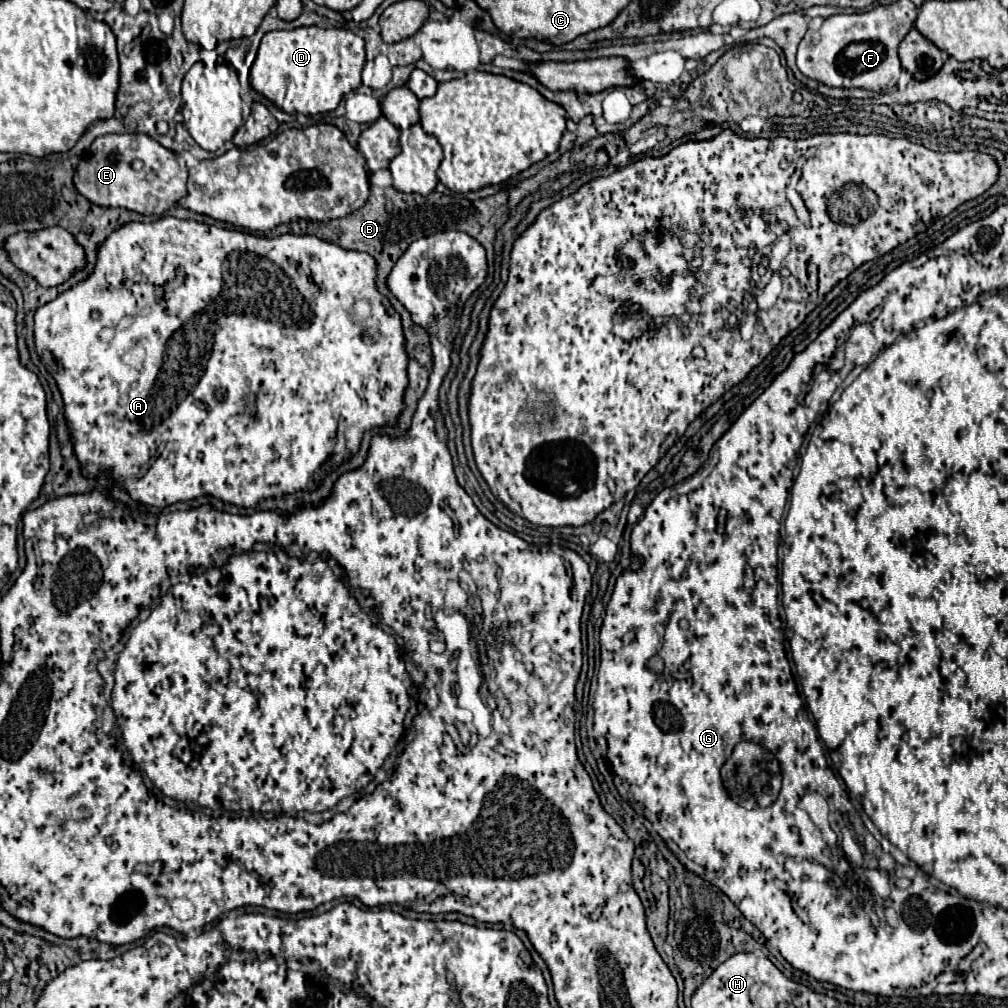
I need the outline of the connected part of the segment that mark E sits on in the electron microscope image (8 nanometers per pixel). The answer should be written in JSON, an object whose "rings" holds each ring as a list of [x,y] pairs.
{"rings":[[[105,134],[83,154],[75,172],[77,190],[99,206],[127,208],[145,216],[155,216],[177,206],[187,196],[187,166],[173,150],[163,148],[145,134]]]}

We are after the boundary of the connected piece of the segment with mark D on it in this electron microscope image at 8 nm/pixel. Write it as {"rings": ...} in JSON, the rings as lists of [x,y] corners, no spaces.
{"rings":[[[301,26],[295,30],[275,30],[261,38],[257,58],[251,66],[249,82],[251,86],[269,98],[279,110],[287,114],[307,114],[315,116],[321,112],[331,112],[337,108],[341,98],[361,86],[361,70],[365,64],[365,42],[357,34],[343,28],[319,28]]]}

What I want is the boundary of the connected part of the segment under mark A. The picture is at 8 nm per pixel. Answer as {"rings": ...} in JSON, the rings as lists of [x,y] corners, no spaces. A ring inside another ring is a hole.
{"rings":[[[163,216],[153,222],[123,224],[123,228],[117,228],[103,240],[103,244],[99,244],[93,272],[77,286],[61,292],[55,300],[39,306],[35,312],[35,346],[51,352],[53,362],[59,368],[53,378],[63,396],[63,414],[77,460],[95,464],[107,478],[127,490],[131,500],[157,508],[199,496],[213,496],[225,504],[251,508],[265,498],[281,498],[297,490],[315,490],[325,474],[333,472],[331,466],[335,454],[341,454],[341,458],[347,460],[359,450],[367,430],[395,426],[399,414],[405,410],[407,350],[403,348],[403,326],[401,320],[395,318],[395,314],[389,314],[383,306],[383,294],[375,288],[375,276],[377,264],[371,254],[345,250],[337,244],[319,240],[317,236],[283,234],[279,238],[263,238],[195,220],[177,220],[173,216]],[[363,298],[369,302],[369,314],[357,316],[353,306]],[[231,310],[237,318],[219,318],[219,314],[231,314]],[[387,324],[397,326],[397,330],[385,330]],[[103,330],[111,330],[111,338],[105,338]]]}

